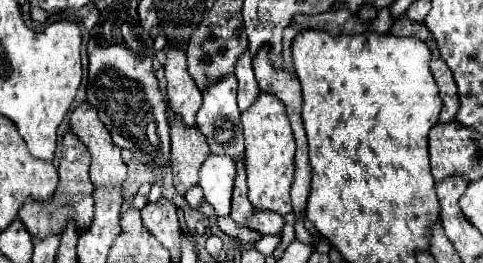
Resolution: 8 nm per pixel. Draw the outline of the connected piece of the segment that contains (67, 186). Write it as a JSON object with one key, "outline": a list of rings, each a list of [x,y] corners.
{"outline":[[[68,132],[62,140],[62,160],[60,160],[60,168],[58,168],[60,182],[58,182],[58,190],[56,190],[52,202],[28,200],[18,212],[18,220],[24,224],[24,228],[34,238],[46,238],[48,234],[60,236],[66,230],[68,222],[74,222],[78,232],[84,232],[92,224],[92,218],[94,218],[94,200],[92,200],[94,186],[90,182],[88,168],[90,168],[90,154],[88,154],[86,146],[72,132]]]}

